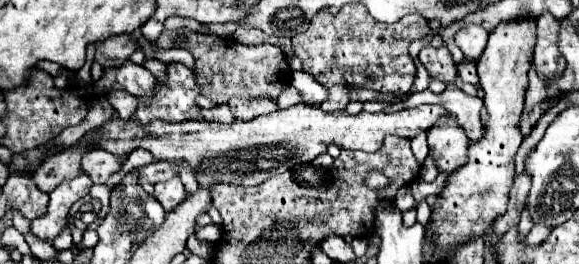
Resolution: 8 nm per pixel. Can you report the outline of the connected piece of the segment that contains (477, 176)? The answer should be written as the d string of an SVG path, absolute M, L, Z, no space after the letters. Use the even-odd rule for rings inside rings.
M517 20L513 24L499 24L477 60L479 84L485 92L483 102L487 108L487 122L481 140L469 142L469 156L463 168L449 174L447 186L439 194L437 206L431 216L431 226L439 246L455 248L471 236L483 236L487 226L505 212L509 186L515 176L513 156L523 142L519 118L523 112L523 98L527 88L527 70L535 46L535 20Z

